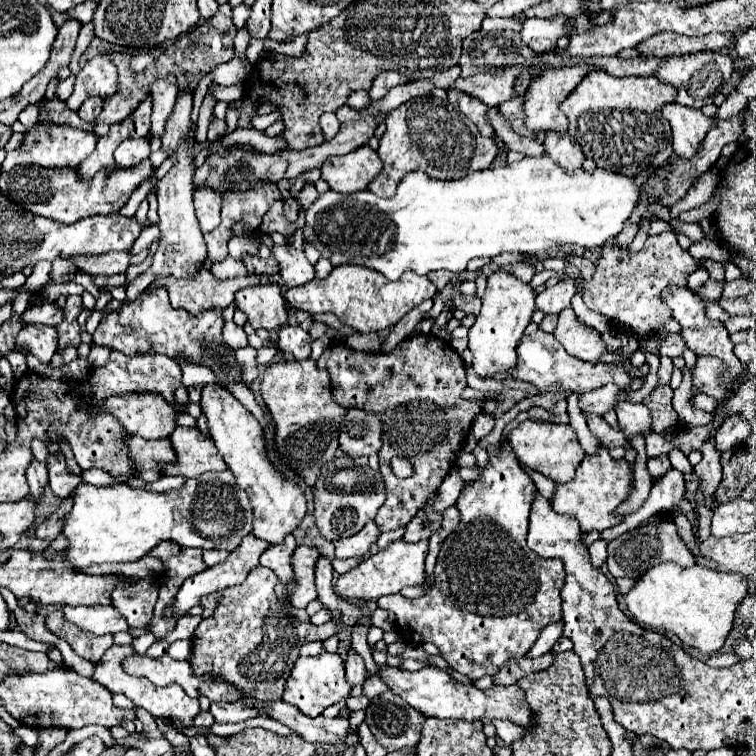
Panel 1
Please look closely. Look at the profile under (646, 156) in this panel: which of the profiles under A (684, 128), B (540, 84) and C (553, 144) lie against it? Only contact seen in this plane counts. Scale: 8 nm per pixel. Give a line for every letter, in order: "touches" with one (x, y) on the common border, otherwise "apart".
A: touches (669, 124)
B: touches (565, 99)
C: touches (577, 144)

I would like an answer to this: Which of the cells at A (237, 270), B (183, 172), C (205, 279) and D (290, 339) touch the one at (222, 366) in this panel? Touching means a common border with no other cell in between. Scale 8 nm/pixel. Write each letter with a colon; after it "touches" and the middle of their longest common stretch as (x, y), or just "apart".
A: apart
B: touches (136, 298)
C: touches (186, 310)
D: apart

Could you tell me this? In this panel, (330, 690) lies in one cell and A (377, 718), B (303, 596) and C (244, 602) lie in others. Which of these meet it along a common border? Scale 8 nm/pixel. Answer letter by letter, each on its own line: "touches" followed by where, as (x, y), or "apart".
A: apart
B: apart
C: touches (288, 676)

